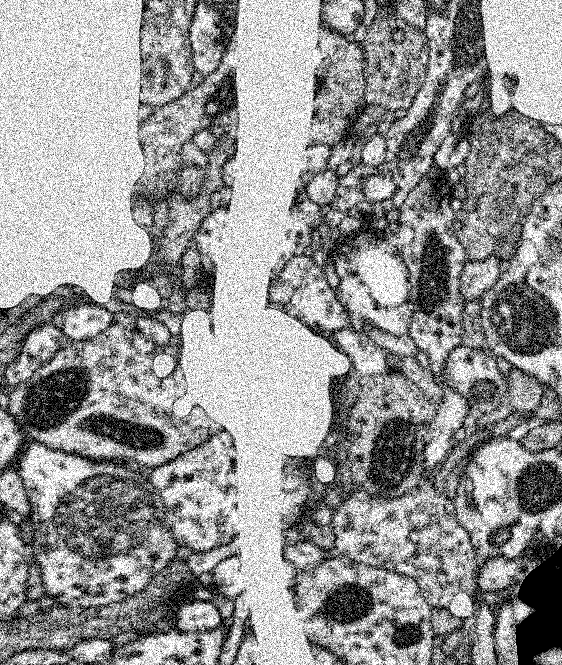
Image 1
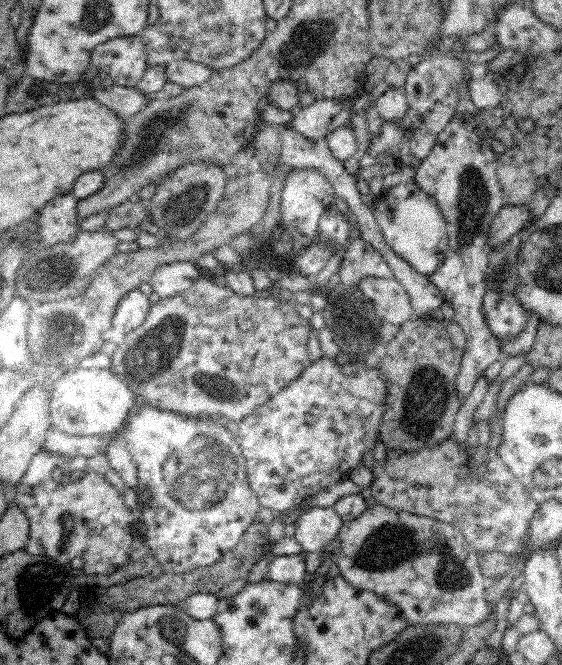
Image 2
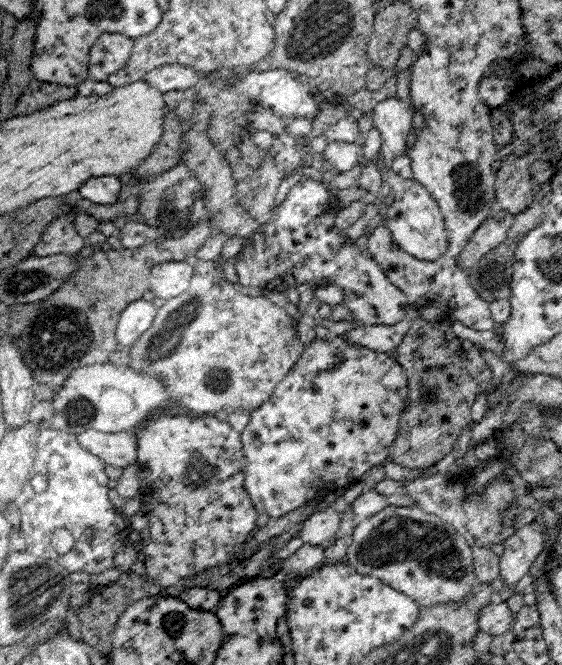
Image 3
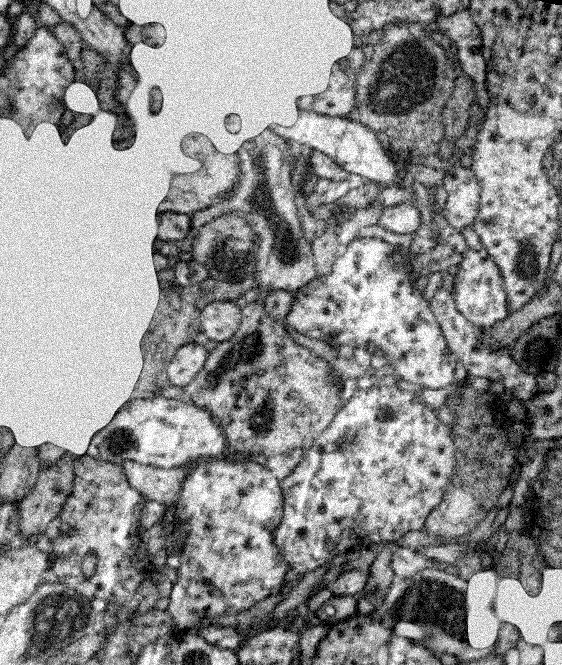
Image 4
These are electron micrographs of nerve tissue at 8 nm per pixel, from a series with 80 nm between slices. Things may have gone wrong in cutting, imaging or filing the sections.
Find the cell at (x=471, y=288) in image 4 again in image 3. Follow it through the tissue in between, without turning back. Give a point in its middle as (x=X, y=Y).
(x=415, y=221)

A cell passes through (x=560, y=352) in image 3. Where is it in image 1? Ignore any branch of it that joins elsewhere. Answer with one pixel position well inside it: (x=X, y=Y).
(x=524, y=393)

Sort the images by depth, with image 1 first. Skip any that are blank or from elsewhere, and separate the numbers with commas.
1, 2, 3, 4

